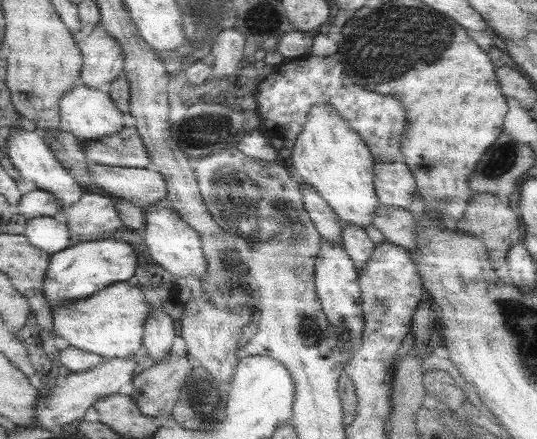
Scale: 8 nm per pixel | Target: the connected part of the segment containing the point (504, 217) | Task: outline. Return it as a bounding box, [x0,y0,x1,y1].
[453,194,519,270]

